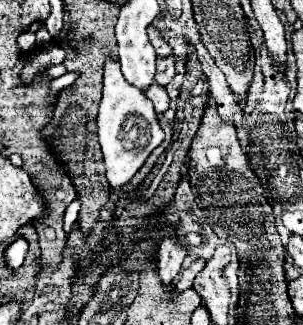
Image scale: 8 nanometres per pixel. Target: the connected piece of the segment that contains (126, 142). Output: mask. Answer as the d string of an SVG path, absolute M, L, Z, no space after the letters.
M106 59L104 63L104 95L98 111L98 137L106 163L106 177L114 189L126 185L144 165L148 155L164 141L164 131L158 125L152 101L124 79L120 63L114 59Z

